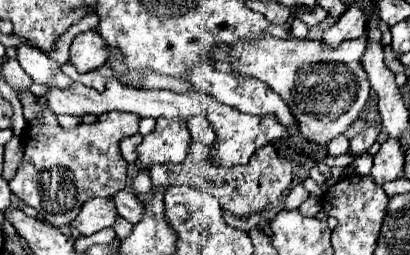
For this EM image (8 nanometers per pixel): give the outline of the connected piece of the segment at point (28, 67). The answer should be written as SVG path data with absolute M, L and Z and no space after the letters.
M20 46L16 50L16 60L20 62L22 70L36 82L36 84L46 84L46 86L58 86L66 88L72 84L72 80L60 70L60 64L50 60L44 52L32 46Z

